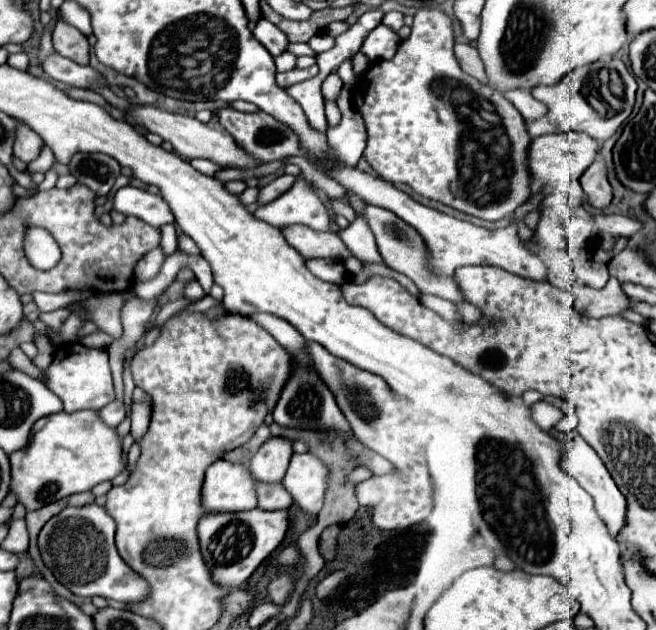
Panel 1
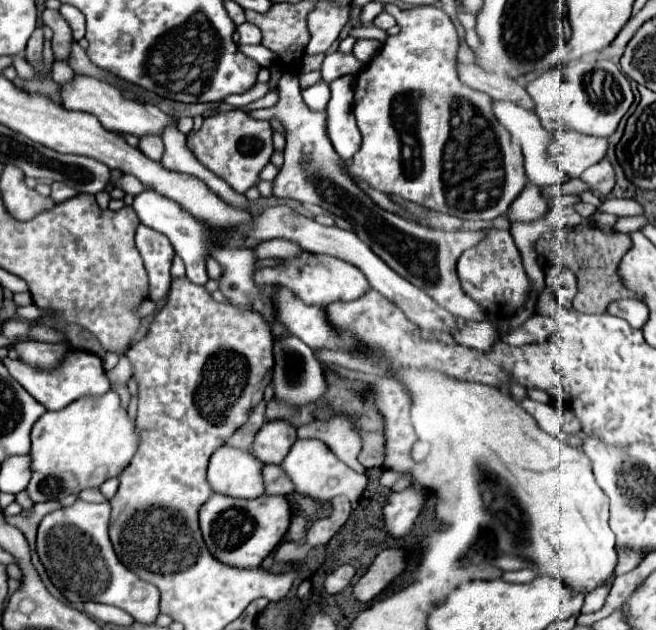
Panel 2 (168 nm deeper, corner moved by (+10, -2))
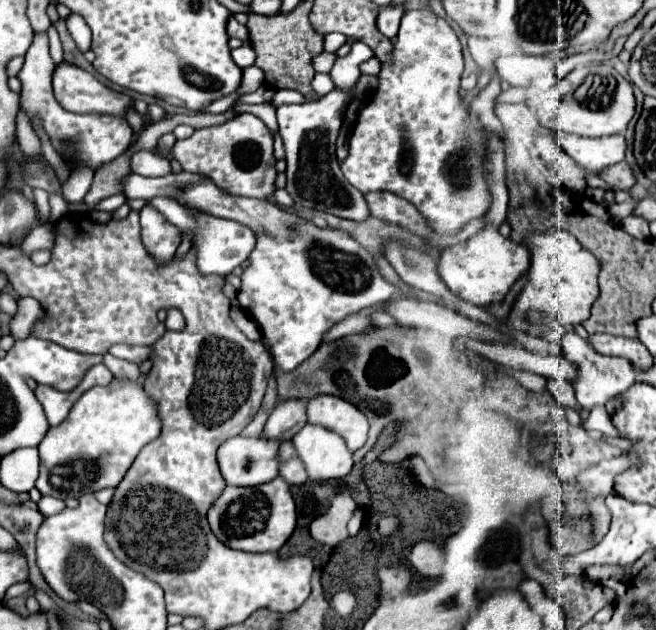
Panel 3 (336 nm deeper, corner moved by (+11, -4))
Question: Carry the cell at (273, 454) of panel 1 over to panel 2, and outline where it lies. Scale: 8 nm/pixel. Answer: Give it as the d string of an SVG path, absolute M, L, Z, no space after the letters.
M287 420L265 422L255 436L253 454L263 464L281 464L297 440L297 430Z

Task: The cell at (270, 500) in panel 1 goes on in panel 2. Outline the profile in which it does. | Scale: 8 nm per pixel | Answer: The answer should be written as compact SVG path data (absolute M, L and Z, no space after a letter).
M267 464L263 468L263 476L265 476L265 492L267 494L291 494L293 492L293 482L285 476L285 470L281 468L281 464L273 466Z

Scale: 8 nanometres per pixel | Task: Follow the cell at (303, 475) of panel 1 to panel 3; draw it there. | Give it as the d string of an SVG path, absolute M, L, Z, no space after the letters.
M306 424L292 442L306 468L308 480L342 480L352 472L354 462L350 450L344 446L344 440L322 426Z

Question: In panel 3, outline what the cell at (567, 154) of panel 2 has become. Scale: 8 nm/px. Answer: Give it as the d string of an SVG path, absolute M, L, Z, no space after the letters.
M558 134L558 140L566 154L584 170L598 172L606 166L612 166L624 160L626 142L622 134L602 136L602 138L584 138L574 134Z

